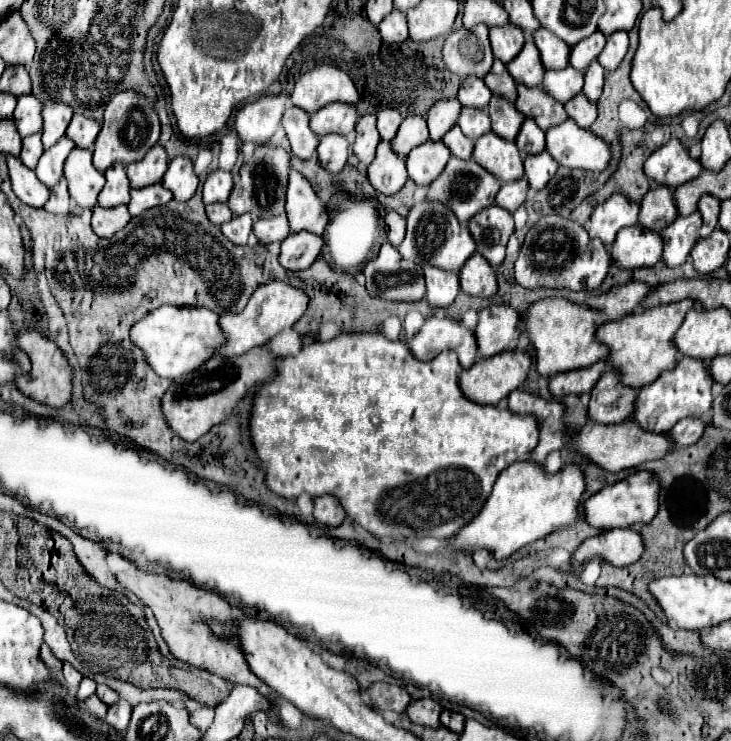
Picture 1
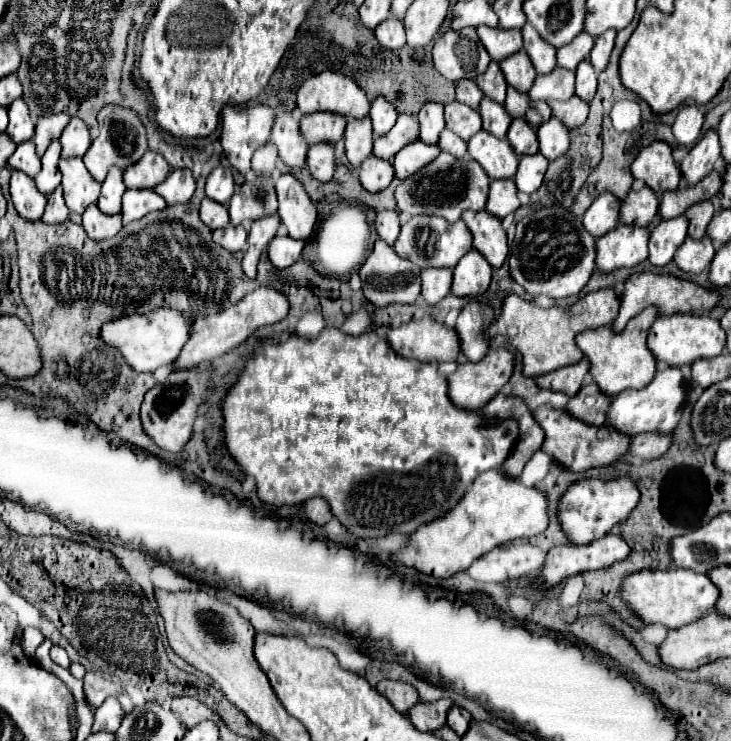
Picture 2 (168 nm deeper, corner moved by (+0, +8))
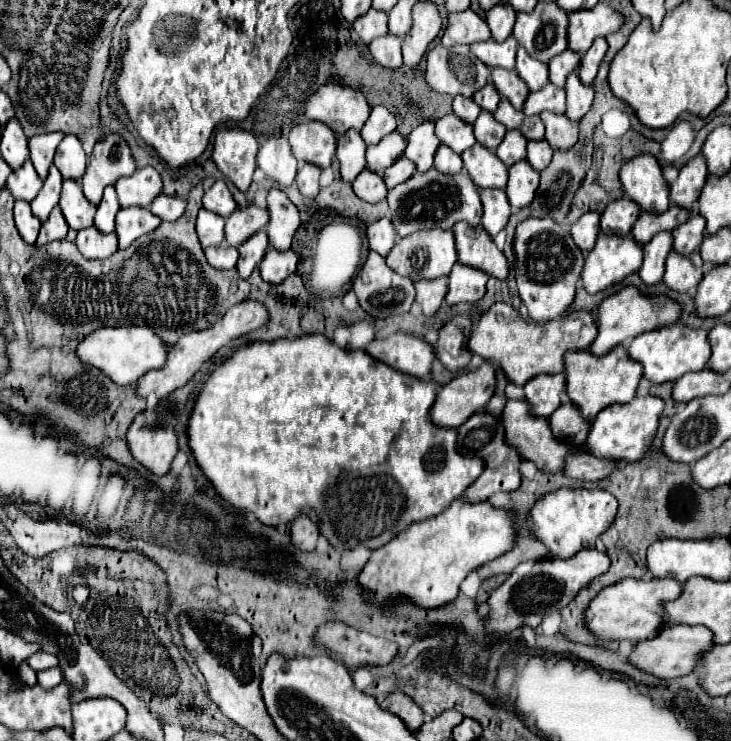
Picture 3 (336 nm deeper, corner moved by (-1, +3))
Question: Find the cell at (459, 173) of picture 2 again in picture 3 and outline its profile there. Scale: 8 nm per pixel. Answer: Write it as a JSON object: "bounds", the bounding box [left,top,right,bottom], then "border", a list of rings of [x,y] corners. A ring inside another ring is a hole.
{"bounds":[386,169,482,239],"border":[[[430,169],[426,173],[414,173],[408,181],[388,191],[386,201],[390,205],[386,217],[390,217],[400,239],[422,229],[452,229],[458,221],[466,221],[476,227],[482,219],[480,195],[466,171],[458,175],[444,175],[436,169]]]}

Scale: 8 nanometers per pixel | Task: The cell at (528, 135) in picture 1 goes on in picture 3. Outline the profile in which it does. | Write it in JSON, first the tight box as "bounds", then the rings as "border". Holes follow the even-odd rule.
{"bounds":[496,131,528,165],"border":[[[508,131],[504,141],[500,143],[500,147],[496,149],[496,157],[506,165],[514,165],[516,161],[526,159],[526,143],[528,139],[522,137],[518,131]]]}

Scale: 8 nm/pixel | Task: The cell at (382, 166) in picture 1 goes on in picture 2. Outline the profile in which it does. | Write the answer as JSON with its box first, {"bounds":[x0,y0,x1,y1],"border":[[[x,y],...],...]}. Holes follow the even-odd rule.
{"bounds":[361,156,395,192],"border":[[[369,156],[361,164],[361,184],[369,192],[381,192],[381,190],[385,190],[391,184],[393,178],[395,178],[393,164],[385,162],[383,158]]]}

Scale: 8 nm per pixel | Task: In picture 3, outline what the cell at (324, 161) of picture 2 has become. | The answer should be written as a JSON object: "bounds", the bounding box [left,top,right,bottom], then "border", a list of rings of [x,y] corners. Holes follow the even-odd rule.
{"bounds":[296,163,320,199],"border":[[[300,163],[298,165],[298,173],[296,173],[296,185],[298,191],[308,197],[314,199],[318,195],[318,179],[320,179],[320,169],[310,165],[310,163]]]}

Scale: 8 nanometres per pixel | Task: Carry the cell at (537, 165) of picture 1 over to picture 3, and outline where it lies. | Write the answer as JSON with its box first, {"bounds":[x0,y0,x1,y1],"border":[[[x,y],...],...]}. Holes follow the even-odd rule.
{"bounds":[506,161,538,209],"border":[[[518,161],[508,169],[508,183],[506,183],[506,195],[510,201],[510,207],[522,209],[528,207],[534,199],[534,191],[538,189],[538,171],[530,167],[526,161]]]}

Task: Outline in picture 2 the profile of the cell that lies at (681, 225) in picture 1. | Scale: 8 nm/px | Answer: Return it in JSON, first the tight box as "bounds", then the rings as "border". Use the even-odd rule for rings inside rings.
{"bounds":[649,216,689,266],"border":[[[685,216],[659,220],[649,240],[649,262],[655,266],[669,264],[681,242],[685,242],[687,228],[689,228],[689,220]]]}

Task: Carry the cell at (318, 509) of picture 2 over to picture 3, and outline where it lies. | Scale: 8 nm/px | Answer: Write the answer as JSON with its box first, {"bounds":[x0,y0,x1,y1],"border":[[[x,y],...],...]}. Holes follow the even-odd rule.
{"bounds":[290,515,318,553],"border":[[[300,515],[300,517],[292,523],[290,539],[292,539],[292,545],[298,547],[300,551],[304,551],[304,553],[314,551],[314,549],[316,549],[316,541],[318,541],[316,523],[312,523],[310,517]]]}

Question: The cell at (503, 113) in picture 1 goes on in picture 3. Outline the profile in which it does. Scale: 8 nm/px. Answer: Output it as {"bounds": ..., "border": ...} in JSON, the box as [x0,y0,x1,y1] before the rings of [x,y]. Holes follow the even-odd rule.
{"bounds":[472,111,506,151],"border":[[[480,111],[472,129],[474,129],[476,141],[490,151],[496,151],[496,147],[502,143],[504,135],[506,135],[506,129],[500,127],[500,123],[488,111]]]}

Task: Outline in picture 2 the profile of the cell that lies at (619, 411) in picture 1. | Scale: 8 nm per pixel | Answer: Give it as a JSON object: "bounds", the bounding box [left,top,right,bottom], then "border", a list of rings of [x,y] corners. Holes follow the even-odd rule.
{"bounds":[567,378,611,426],"border":[[[587,378],[583,382],[579,394],[573,396],[571,402],[567,404],[567,412],[587,424],[601,426],[601,424],[605,424],[605,414],[607,414],[609,402],[611,402],[611,396],[603,394],[599,390],[599,386],[591,378]]]}

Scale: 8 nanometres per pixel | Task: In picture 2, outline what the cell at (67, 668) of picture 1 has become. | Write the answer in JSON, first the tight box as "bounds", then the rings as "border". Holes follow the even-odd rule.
{"bounds":[51,644,71,668],"border":[[[57,644],[51,648],[51,658],[53,658],[55,664],[59,664],[59,666],[63,666],[63,668],[69,668],[69,666],[71,666],[71,660],[69,660],[65,648],[61,648],[61,646],[57,646]]]}

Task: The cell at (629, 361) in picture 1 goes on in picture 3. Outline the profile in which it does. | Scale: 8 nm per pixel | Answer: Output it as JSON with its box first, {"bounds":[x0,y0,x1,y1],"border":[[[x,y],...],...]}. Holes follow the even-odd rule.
{"bounds":[564,347,642,421],"border":[[[614,347],[602,357],[590,355],[590,351],[568,351],[564,355],[566,395],[570,403],[578,407],[586,421],[592,421],[602,409],[614,403],[628,403],[634,399],[638,383],[642,379],[642,365],[628,359],[624,347]]]}

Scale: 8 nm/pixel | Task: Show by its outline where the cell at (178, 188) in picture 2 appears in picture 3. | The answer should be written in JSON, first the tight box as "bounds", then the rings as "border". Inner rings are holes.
{"bounds":[150,195,186,221],"border":[[[158,195],[152,205],[150,205],[150,211],[154,215],[160,217],[160,221],[176,221],[184,215],[184,209],[186,209],[186,203],[182,199],[174,199],[174,197],[168,197],[168,195]]]}

